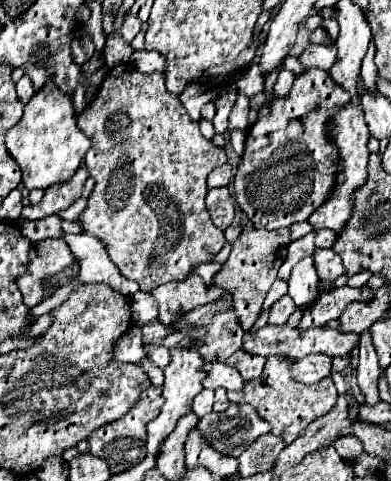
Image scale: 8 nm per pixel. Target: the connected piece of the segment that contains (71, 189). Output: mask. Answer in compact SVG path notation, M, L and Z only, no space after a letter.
M80 166L80 170L76 170L76 174L66 184L50 186L40 204L26 206L22 210L20 220L40 220L40 218L58 214L60 210L66 210L74 200L80 198L86 178L88 178L88 170L84 166Z

